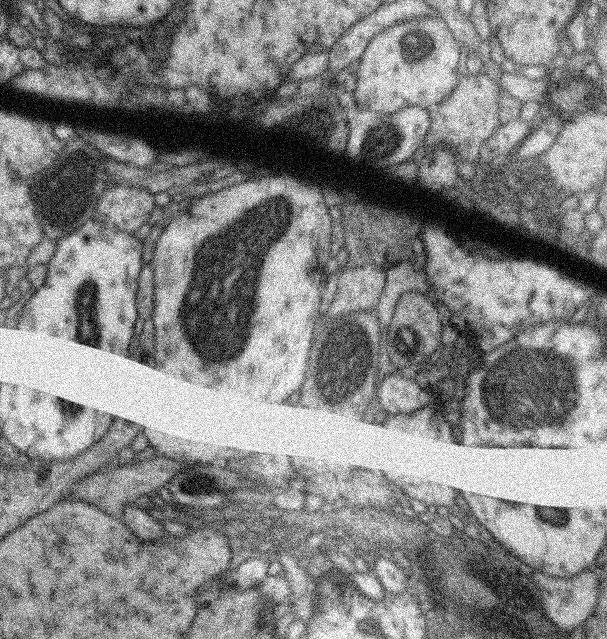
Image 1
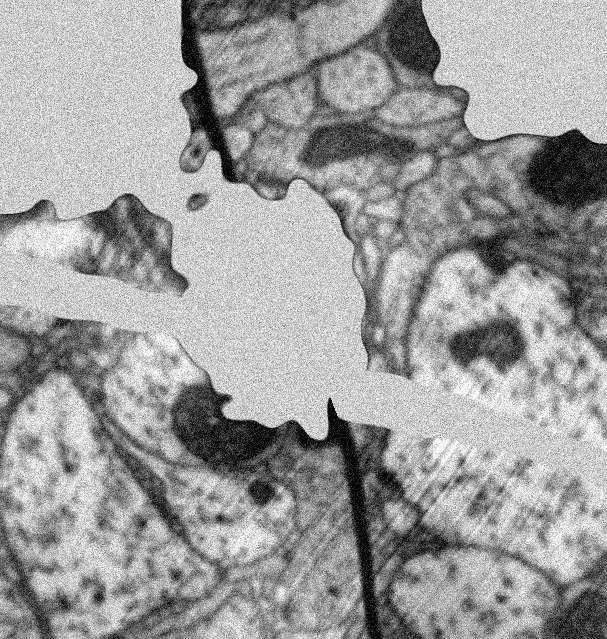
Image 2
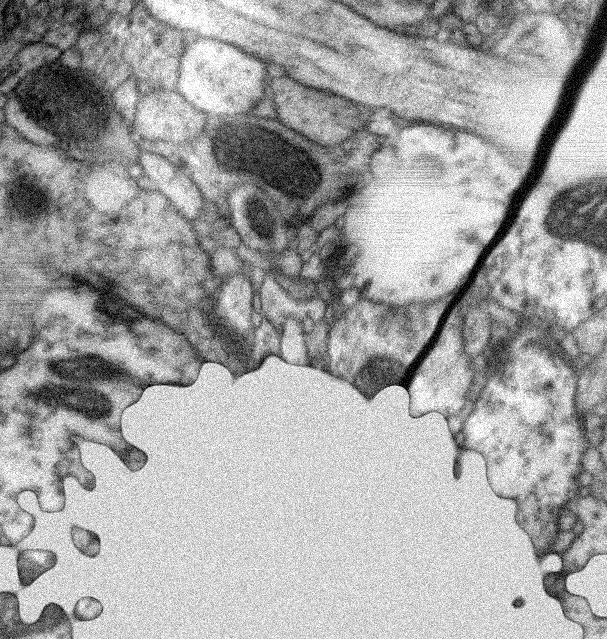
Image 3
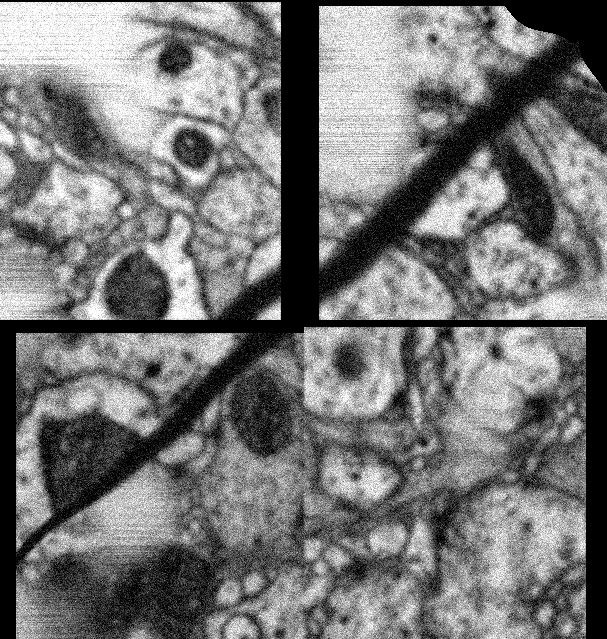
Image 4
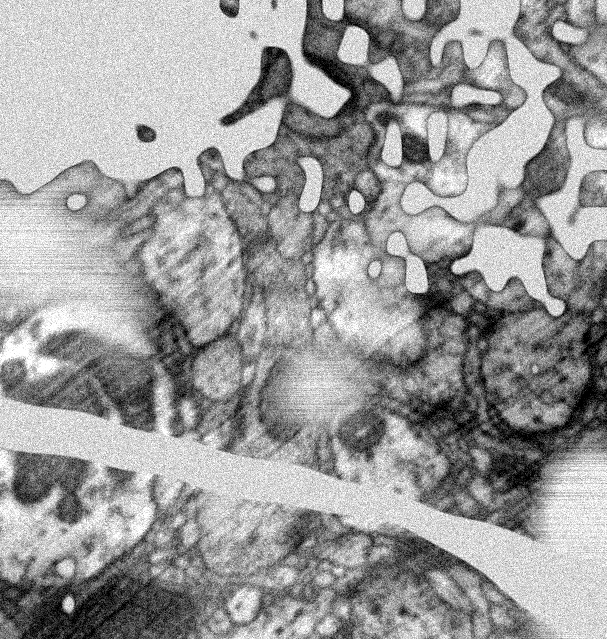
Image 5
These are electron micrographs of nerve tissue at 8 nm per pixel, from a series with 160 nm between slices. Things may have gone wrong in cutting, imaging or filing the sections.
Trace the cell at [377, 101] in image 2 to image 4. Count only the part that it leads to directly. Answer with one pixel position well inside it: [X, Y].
[190, 79]

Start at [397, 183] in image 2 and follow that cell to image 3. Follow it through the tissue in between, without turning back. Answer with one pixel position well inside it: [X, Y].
[183, 197]

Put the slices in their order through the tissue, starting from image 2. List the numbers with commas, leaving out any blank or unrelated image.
2, 3, 5, 4, 1

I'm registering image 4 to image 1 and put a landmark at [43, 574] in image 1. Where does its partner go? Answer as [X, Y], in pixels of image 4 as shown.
[518, 538]

